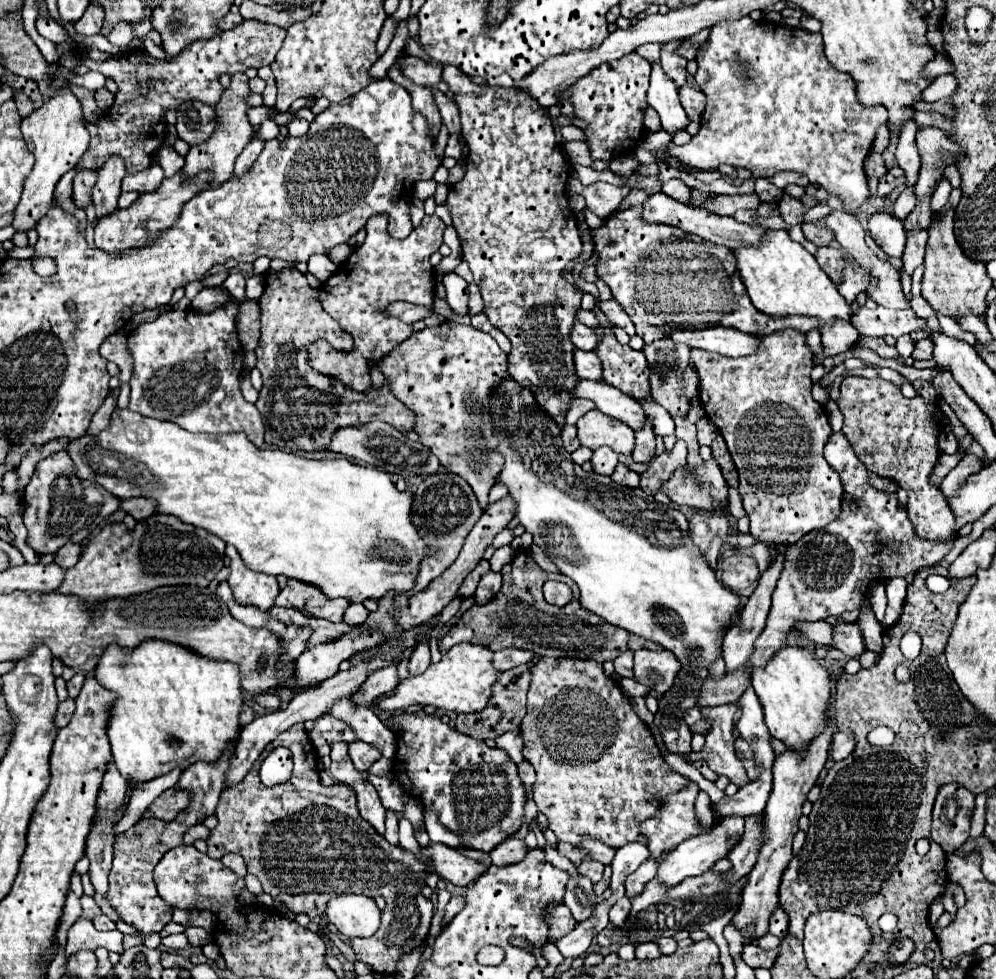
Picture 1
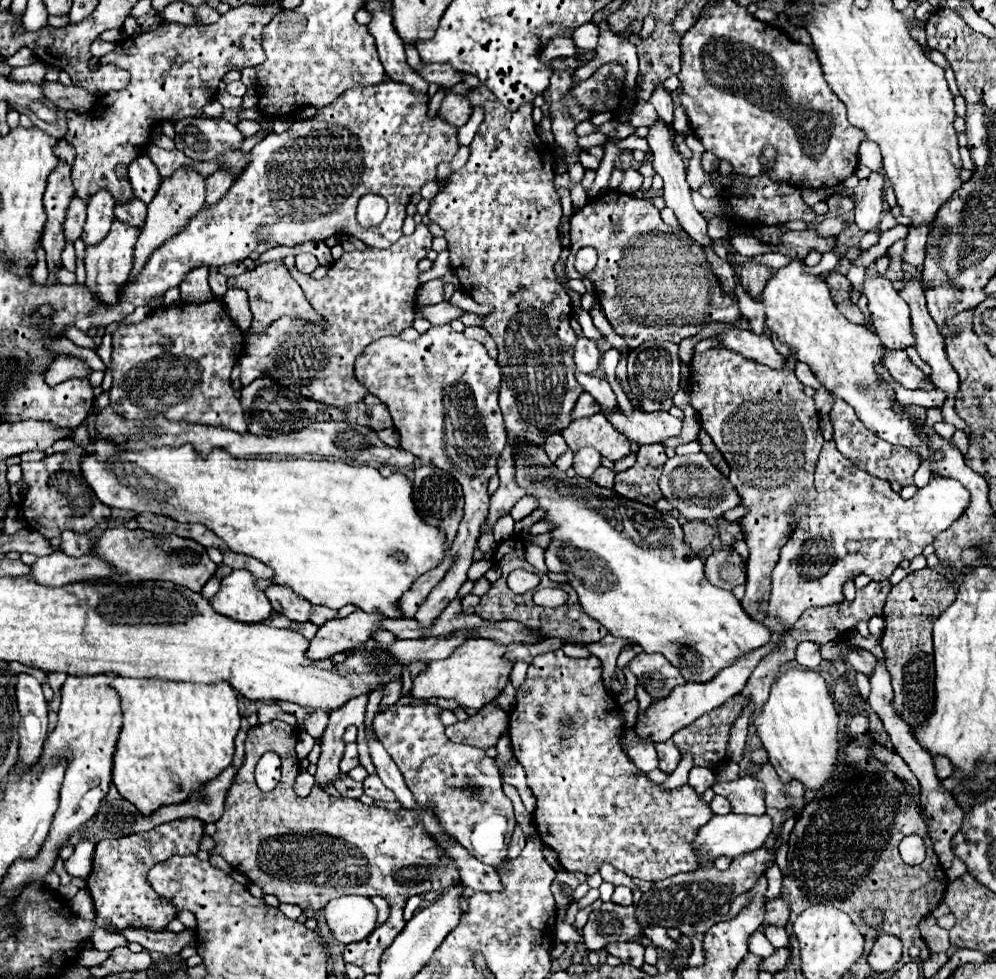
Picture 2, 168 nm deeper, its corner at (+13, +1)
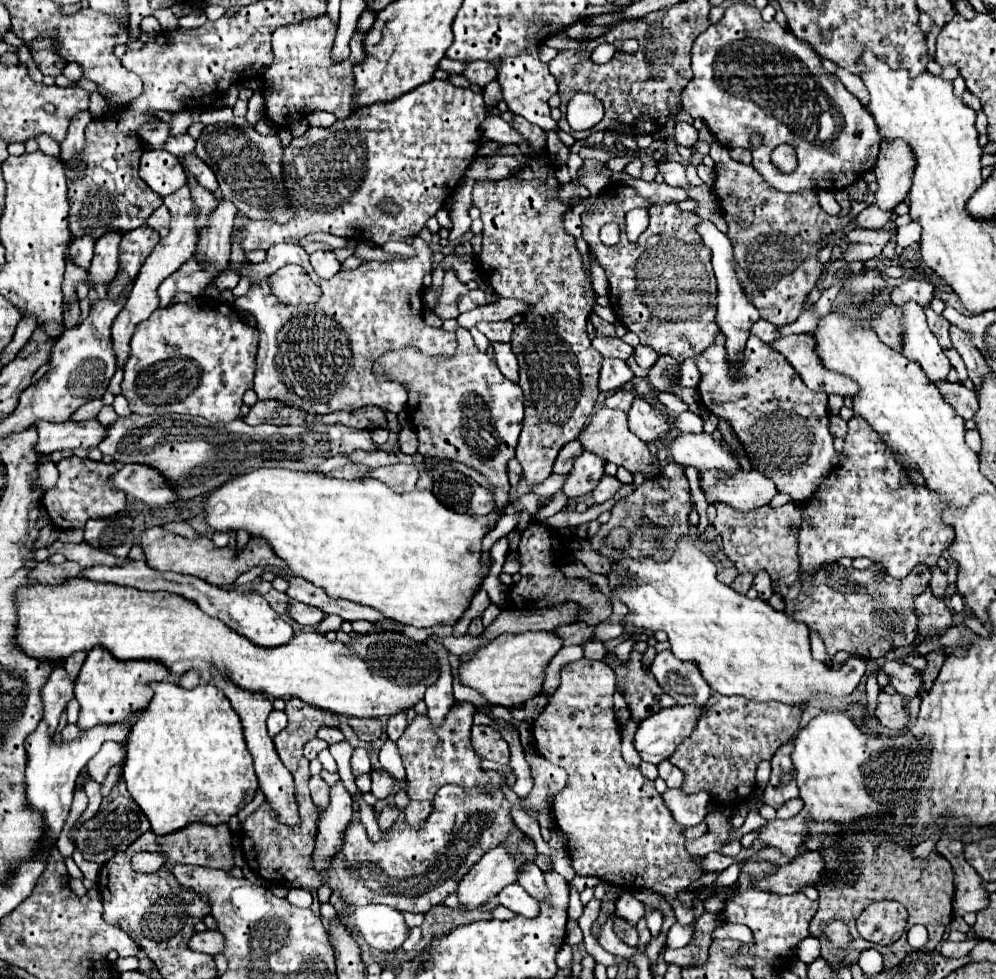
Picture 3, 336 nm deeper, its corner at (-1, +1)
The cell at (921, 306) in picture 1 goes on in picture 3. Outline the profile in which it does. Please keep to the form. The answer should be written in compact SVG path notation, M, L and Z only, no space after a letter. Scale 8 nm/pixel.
M924 307L924 313L926 313L926 317L928 317L928 327L930 327L930 331L938 337L938 341L940 341L940 345L944 347L944 349L952 349L952 343L950 343L950 323L942 317L942 315L938 315L938 313L934 313L930 307Z

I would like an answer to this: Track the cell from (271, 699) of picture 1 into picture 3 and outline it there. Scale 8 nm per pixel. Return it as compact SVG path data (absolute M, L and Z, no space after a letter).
M322 725L322 727L318 729L316 737L324 739L326 743L336 743L336 741L342 741L342 739L344 739L344 735L340 733L338 727L328 727L328 725Z

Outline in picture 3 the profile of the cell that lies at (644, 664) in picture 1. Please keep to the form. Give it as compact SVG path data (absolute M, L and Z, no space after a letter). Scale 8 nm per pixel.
M670 651L658 653L650 671L676 705L702 705L710 697L710 687L702 679L698 667L692 661L676 659Z

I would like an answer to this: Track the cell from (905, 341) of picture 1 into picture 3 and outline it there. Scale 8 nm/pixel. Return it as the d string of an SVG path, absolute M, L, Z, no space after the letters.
M906 301L898 309L902 311L902 353L920 363L928 379L946 379L950 363L938 339L928 329L922 307L916 301Z

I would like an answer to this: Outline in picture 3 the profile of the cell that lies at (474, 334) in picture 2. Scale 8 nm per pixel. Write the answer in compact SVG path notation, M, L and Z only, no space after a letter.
M494 341L492 349L494 349L494 359L496 359L502 375L506 375L506 379L518 381L518 363L516 363L516 355L510 349L510 343Z

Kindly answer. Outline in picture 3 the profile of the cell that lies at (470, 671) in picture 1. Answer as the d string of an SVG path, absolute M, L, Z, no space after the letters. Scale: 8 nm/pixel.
M526 631L526 633L504 633L500 637L496 637L494 641L490 641L486 647L480 647L478 653L474 653L474 657L470 661L460 663L458 667L458 679L462 685L472 687L474 691L478 691L484 699L488 699L492 705L502 705L502 707L516 707L528 699L532 699L534 695L540 693L542 689L542 681L544 681L544 669L548 667L550 659L562 649L562 641L558 639L558 635L554 635L552 631Z

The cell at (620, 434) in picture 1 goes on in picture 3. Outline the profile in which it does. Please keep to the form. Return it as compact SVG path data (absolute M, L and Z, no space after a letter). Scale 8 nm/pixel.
M602 407L586 425L586 429L582 429L582 435L578 435L578 441L582 443L582 447L590 453L600 455L604 461L612 461L616 465L626 467L630 473L646 473L648 477L654 477L656 471L650 467L652 463L652 455L648 451L648 445L642 443L630 429L626 423L626 413L624 411L612 411Z

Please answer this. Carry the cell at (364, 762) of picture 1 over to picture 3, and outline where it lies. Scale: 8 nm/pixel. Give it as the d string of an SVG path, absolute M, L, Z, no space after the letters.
M358 747L354 749L354 755L352 755L352 773L354 777L362 775L362 773L370 773L370 757L368 757L368 751L364 747Z

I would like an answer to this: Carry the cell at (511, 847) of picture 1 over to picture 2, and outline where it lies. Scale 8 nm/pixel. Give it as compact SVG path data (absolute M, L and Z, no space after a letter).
M517 825L514 829L511 843L510 843L510 859L514 859L514 857L518 857L521 854L521 851L524 848L524 841L526 841L526 837L524 837L524 833L519 825Z

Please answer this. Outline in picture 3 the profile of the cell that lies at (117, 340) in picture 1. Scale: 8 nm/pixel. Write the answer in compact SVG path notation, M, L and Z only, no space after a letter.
M74 301L74 303L72 303L68 309L70 309L70 311L66 313L66 319L64 319L66 329L78 327L78 323L80 323L80 307L78 307L78 301Z

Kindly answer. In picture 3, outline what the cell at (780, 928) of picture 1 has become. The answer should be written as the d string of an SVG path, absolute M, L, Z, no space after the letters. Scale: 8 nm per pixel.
M806 937L806 939L802 939L802 943L798 943L796 955L798 955L800 961L804 961L804 963L812 963L812 961L820 955L820 941L814 939L814 937Z

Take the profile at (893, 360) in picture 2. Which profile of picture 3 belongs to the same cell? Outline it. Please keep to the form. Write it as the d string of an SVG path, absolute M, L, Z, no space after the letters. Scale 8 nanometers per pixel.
M938 381L936 387L940 389L944 401L962 417L962 419L972 419L974 411L978 409L978 399L976 393L966 389L960 383L950 383L950 381Z

